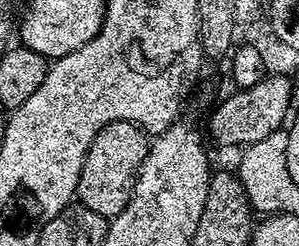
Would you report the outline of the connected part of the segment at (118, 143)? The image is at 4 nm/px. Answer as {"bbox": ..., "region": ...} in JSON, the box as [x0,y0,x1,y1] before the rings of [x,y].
{"bbox":[75,122,148,219],"region":[[[114,122],[101,128],[85,156],[75,189],[81,205],[93,208],[93,212],[105,219],[116,218],[131,203],[131,194],[139,178],[139,169],[143,167],[148,145],[148,135],[144,134],[141,126],[135,126],[132,122]]]}

